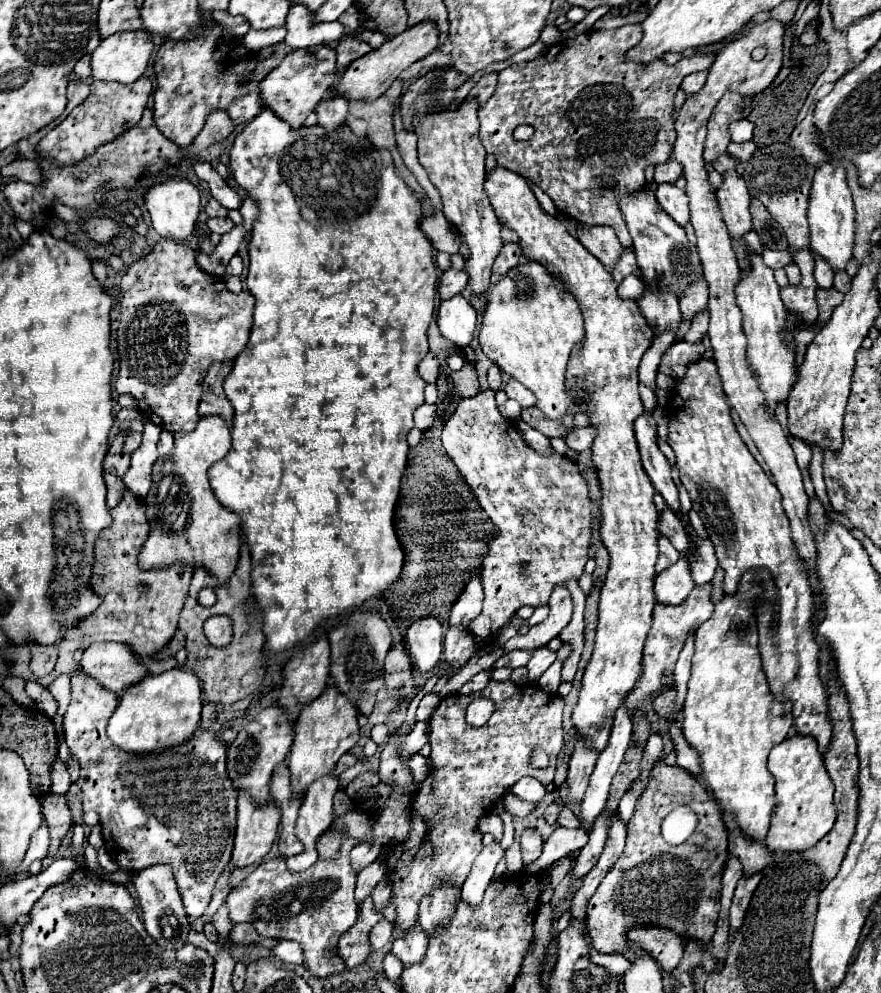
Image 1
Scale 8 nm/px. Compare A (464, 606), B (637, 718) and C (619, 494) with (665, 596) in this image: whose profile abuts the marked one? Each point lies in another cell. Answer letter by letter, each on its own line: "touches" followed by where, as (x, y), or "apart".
A: apart
B: touches (679, 602)
C: touches (653, 589)

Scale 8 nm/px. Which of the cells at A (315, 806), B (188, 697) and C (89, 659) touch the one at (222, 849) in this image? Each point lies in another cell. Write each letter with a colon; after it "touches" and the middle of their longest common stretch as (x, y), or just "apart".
A: apart
B: touches (139, 752)
C: touches (99, 682)

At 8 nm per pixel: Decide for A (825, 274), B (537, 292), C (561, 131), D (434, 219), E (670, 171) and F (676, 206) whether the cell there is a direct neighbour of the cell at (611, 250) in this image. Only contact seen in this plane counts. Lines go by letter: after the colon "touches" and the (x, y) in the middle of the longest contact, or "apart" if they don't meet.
A: apart
B: apart
C: touches (608, 226)
D: apart
E: apart
F: apart

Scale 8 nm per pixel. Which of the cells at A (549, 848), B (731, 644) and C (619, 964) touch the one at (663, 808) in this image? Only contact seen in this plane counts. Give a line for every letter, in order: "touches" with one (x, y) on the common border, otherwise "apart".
A: apart
B: touches (711, 795)
C: touches (603, 952)

